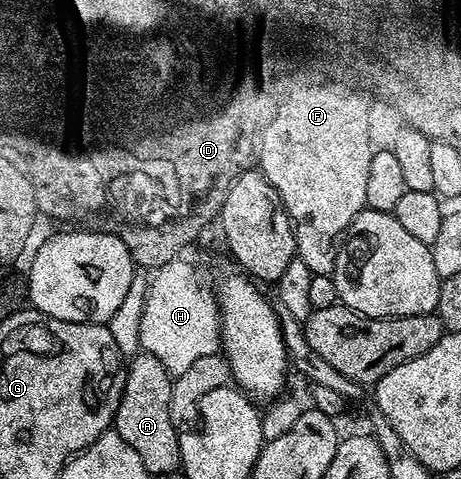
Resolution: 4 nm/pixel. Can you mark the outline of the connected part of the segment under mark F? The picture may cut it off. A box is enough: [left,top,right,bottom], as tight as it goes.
[259,80,371,275]

